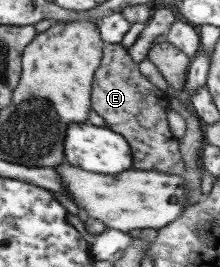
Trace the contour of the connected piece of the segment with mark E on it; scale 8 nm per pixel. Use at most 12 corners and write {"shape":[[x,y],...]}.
{"shape":[[103,43],[90,110],[133,169],[180,175],[169,98]]}

